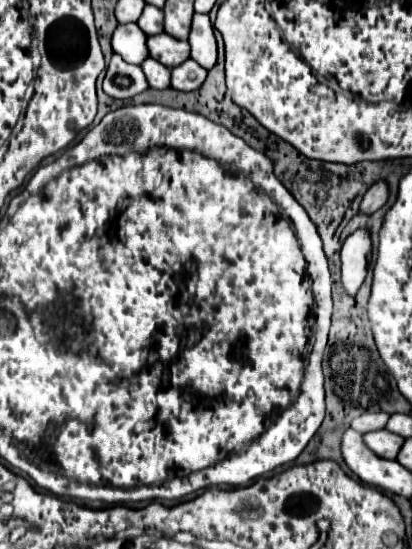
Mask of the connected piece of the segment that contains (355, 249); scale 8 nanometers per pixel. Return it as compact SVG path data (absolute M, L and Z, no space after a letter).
M367 228L355 230L343 244L341 250L341 274L343 288L353 296L367 276L367 254L371 252L371 234Z

